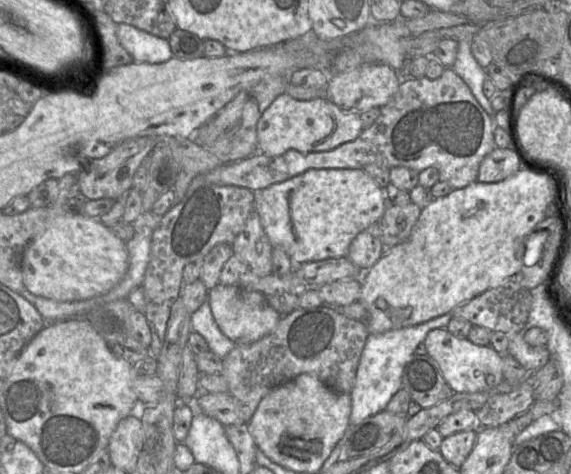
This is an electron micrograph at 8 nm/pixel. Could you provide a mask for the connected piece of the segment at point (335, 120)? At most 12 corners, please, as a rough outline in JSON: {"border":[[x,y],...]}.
{"border":[[283,93],[257,123],[258,152],[330,151],[360,113]]}

